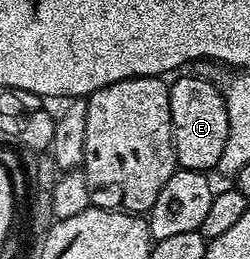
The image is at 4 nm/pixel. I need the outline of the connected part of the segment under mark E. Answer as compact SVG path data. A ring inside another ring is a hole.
M180 76L171 81L170 122L172 123L172 145L176 151L176 162L180 168L189 168L195 172L207 173L208 168L215 169L222 158L222 150L226 150L226 134L230 130L230 118L226 114L224 93L215 83L203 80L200 76Z

